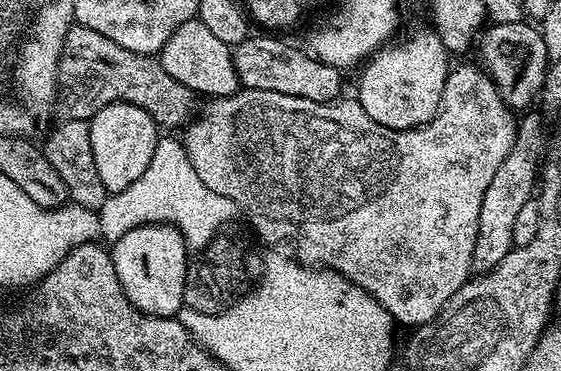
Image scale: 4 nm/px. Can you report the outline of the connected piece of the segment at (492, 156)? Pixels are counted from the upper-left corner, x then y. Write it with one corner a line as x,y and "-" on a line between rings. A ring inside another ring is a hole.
472,63
452,66
448,70
437,113
425,125
413,129
389,129
385,125
377,125
377,121
365,113
355,97
340,97
333,103
318,103
305,101
305,97
269,93
265,89
240,89
220,99
212,98
203,116
201,111
198,117
186,124
181,142
193,169
197,169
197,177
201,177
201,181
205,181
205,186
213,189
213,193
221,193
221,197
235,203
241,215
251,222
252,229
259,234
260,241
271,247
267,249
309,267
336,271
338,275
353,281
353,285
365,289
365,293
369,293
390,313
396,324
403,326
404,323
408,329
414,329
433,321
433,317
437,317
437,313
441,313
444,305
451,300
453,293
457,293
457,289
464,287
467,280
472,278
471,262
473,245
477,241
477,217
481,217
481,200
485,198
485,189
489,189
489,181
493,181
501,161
509,157
509,149
513,149
515,140
516,112
504,103
495,83
482,66

